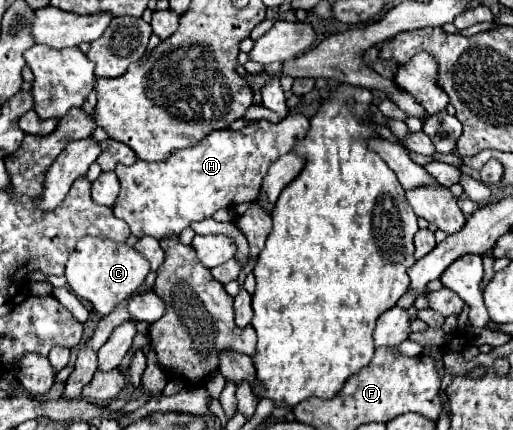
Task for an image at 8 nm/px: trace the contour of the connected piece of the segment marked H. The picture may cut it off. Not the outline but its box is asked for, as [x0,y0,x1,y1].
[114,112,310,240]

